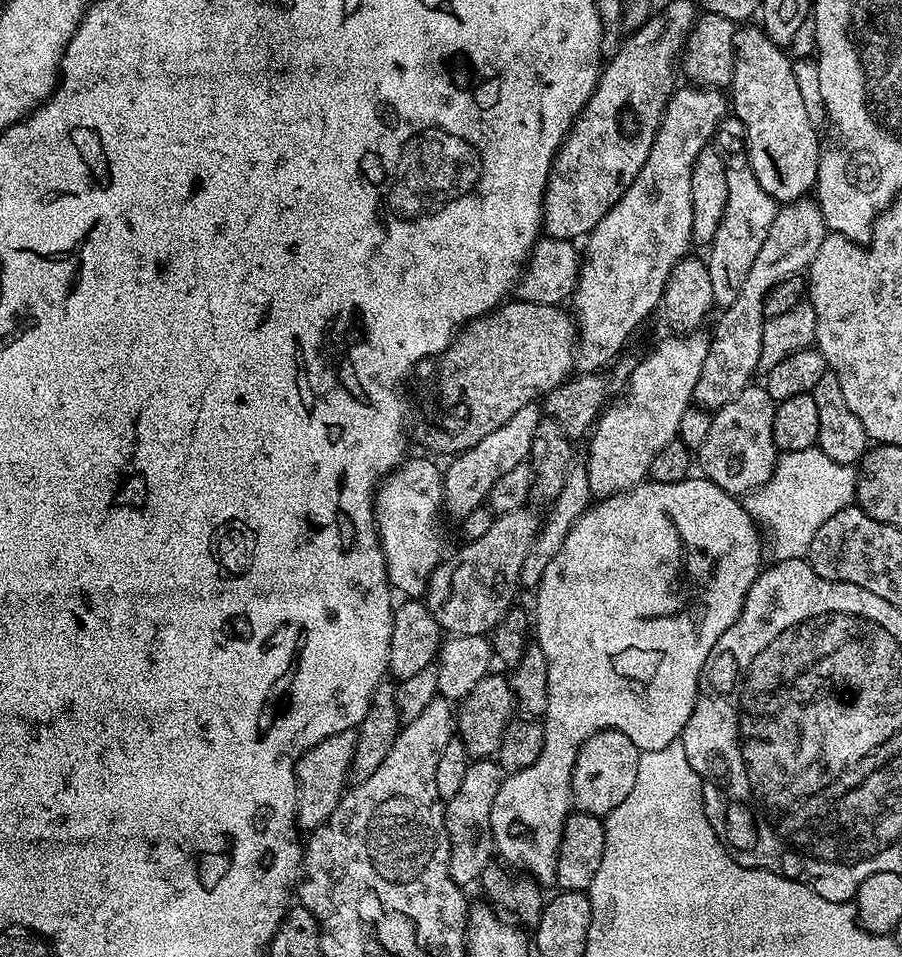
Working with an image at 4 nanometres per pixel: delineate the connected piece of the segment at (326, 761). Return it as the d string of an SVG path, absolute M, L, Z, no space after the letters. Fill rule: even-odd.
M336 731L330 738L321 739L313 748L301 754L296 764L296 825L305 833L311 834L328 821L330 814L334 814L350 780L355 749L355 731Z

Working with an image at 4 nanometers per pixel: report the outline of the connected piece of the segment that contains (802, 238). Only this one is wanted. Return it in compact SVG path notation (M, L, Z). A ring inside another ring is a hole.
M801 197L777 209L766 241L762 242L737 297L728 308L719 313L720 318L714 330L711 329L706 359L692 396L699 407L706 410L721 408L726 402L733 400L742 389L749 387L750 378L760 365L766 294L778 282L801 275L811 264L827 235L827 224L815 199Z

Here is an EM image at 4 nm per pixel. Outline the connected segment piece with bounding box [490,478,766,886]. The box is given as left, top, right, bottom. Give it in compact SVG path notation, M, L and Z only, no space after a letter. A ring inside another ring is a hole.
M687 478L669 484L653 482L635 484L633 488L627 488L624 492L597 499L580 515L578 522L574 522L574 526L566 534L566 542L562 542L562 550L558 550L558 554L554 554L550 562L546 562L546 570L542 570L540 585L534 589L536 596L534 640L539 644L542 654L546 654L548 663L548 705L542 717L544 725L542 754L538 754L538 762L534 762L534 766L526 766L526 770L505 775L502 786L498 786L498 794L490 806L492 843L499 859L505 865L514 864L520 867L517 869L544 886L548 886L548 883L551 885L555 881L556 859L562 830L566 818L574 808L572 802L574 762L578 758L580 748L595 732L614 728L617 732L626 734L626 738L630 738L630 742L634 742L634 746L641 752L662 750L662 746L670 746L679 741L686 722L692 720L694 702L700 689L700 672L704 669L706 658L710 650L714 650L714 642L718 642L718 638L722 638L722 634L726 634L726 630L734 626L750 586L760 577L762 571L760 559L763 558L764 552L766 556L761 529L752 515L745 510L743 503L731 492L719 488L713 480L703 478L697 480Z

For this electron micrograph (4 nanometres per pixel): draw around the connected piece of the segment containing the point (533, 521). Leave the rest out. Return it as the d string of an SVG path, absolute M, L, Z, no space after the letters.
M525 506L499 513L482 538L461 543L461 548L452 557L441 559L440 565L434 569L428 579L426 603L445 633L452 636L491 633L517 603L516 588L521 587L522 562L526 562L526 554L542 523L541 513L530 509Z

